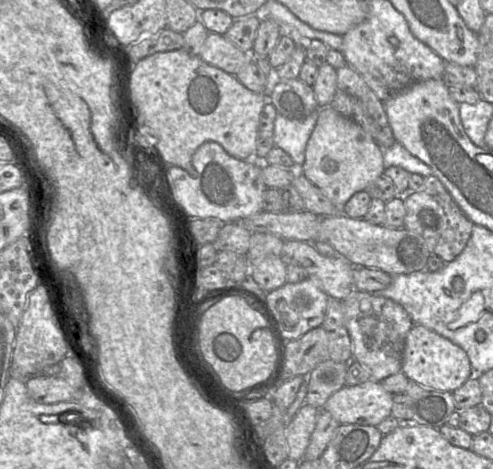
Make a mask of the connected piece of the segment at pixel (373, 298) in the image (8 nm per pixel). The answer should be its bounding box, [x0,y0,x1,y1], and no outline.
[343,289,414,381]

